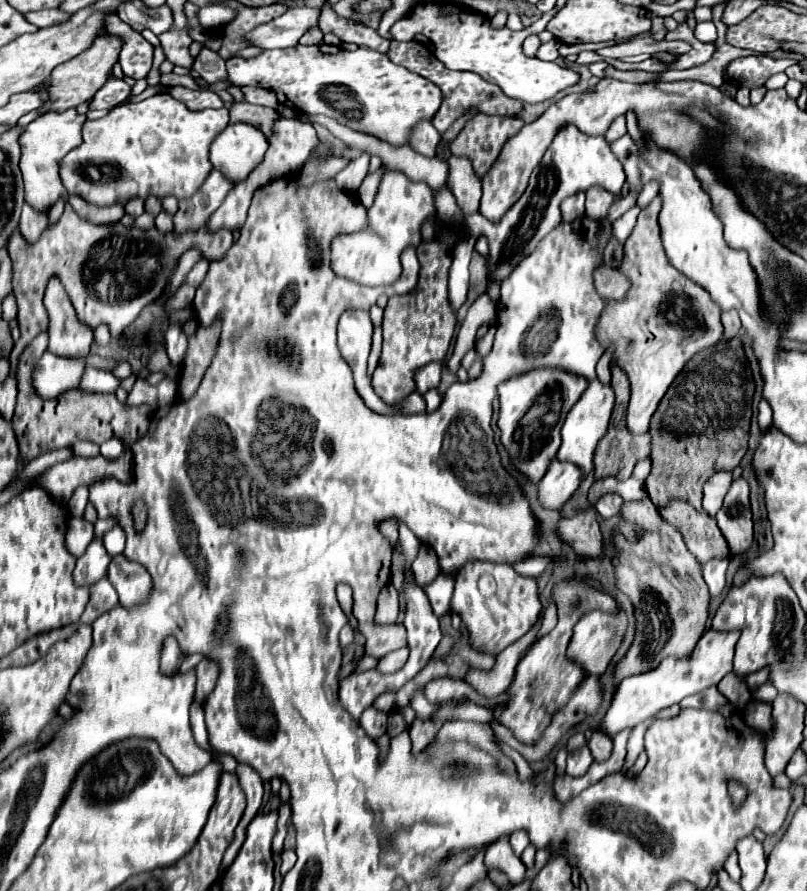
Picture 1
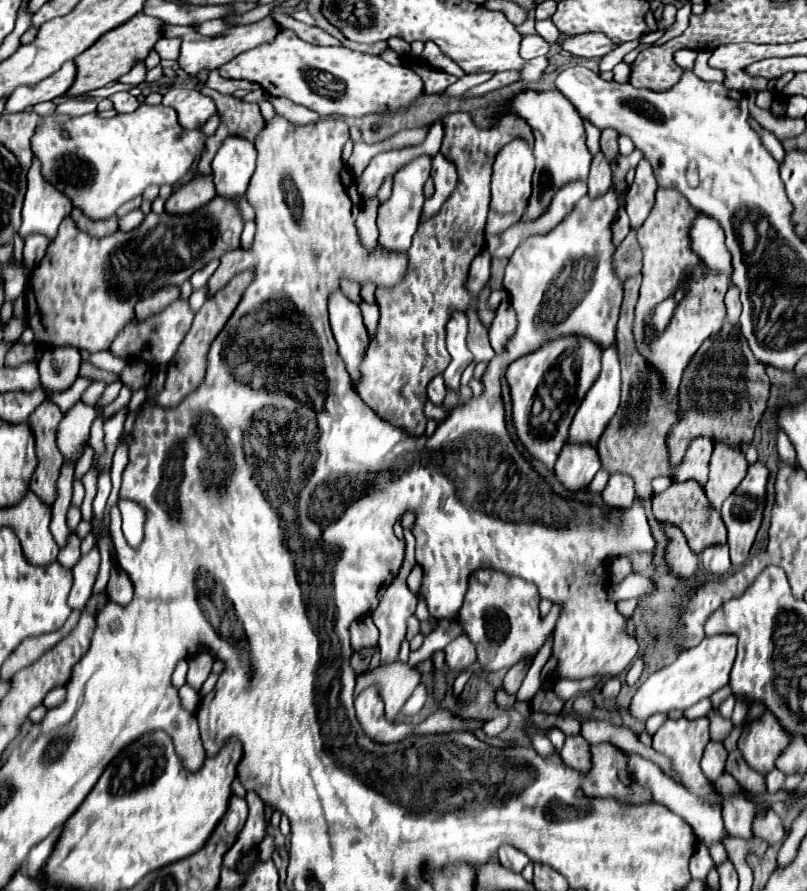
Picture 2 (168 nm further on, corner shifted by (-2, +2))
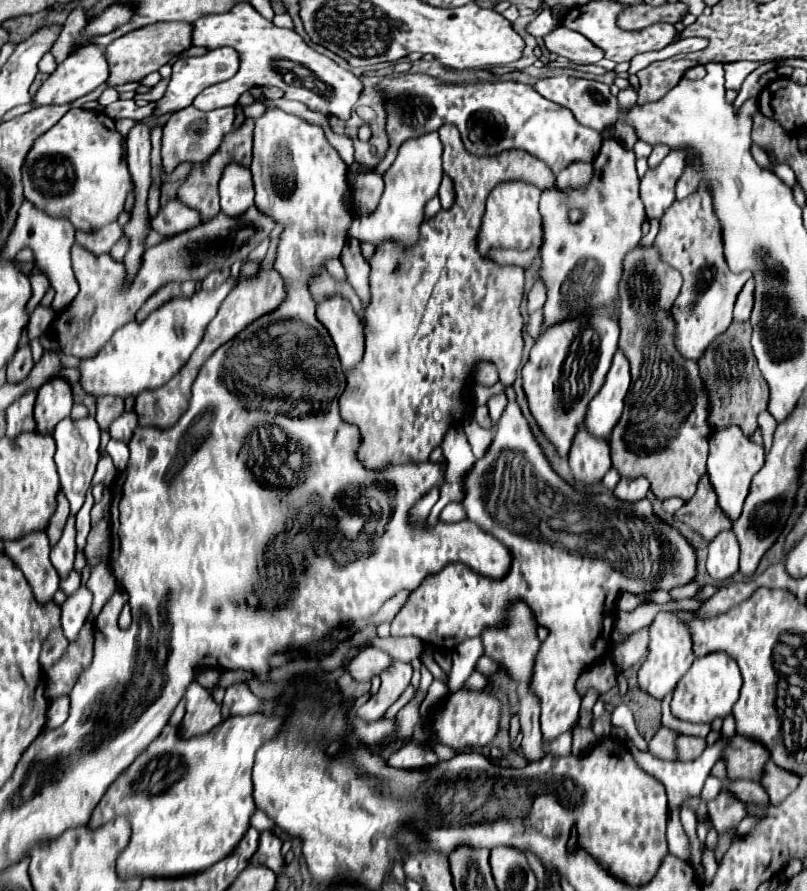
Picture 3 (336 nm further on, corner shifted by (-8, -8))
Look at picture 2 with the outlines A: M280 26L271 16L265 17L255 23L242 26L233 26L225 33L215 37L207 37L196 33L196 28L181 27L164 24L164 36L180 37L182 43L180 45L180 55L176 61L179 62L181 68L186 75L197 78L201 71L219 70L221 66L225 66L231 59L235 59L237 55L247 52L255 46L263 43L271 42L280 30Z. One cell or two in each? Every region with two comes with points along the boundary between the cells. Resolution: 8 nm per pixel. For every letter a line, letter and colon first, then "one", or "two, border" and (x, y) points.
A: one

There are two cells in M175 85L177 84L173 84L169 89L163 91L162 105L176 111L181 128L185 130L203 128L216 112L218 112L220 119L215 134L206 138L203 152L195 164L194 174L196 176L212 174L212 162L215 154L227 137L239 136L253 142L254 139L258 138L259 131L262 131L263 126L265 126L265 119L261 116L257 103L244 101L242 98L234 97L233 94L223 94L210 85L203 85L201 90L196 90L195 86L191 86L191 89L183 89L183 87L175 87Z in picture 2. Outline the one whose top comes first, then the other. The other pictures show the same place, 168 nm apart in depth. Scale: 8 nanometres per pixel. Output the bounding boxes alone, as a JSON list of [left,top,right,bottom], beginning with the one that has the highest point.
[[162,84,216,130],[195,85,265,176]]

